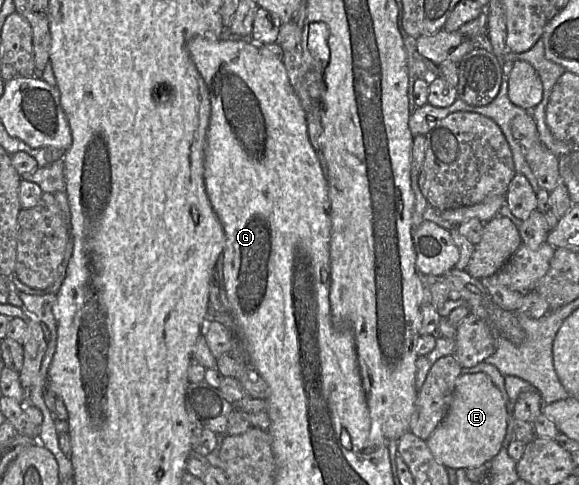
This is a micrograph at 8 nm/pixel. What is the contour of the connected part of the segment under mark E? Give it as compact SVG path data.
M484 373L460 374L449 409L429 436L427 446L447 468L469 469L490 461L502 448L507 430L507 409L499 389Z

